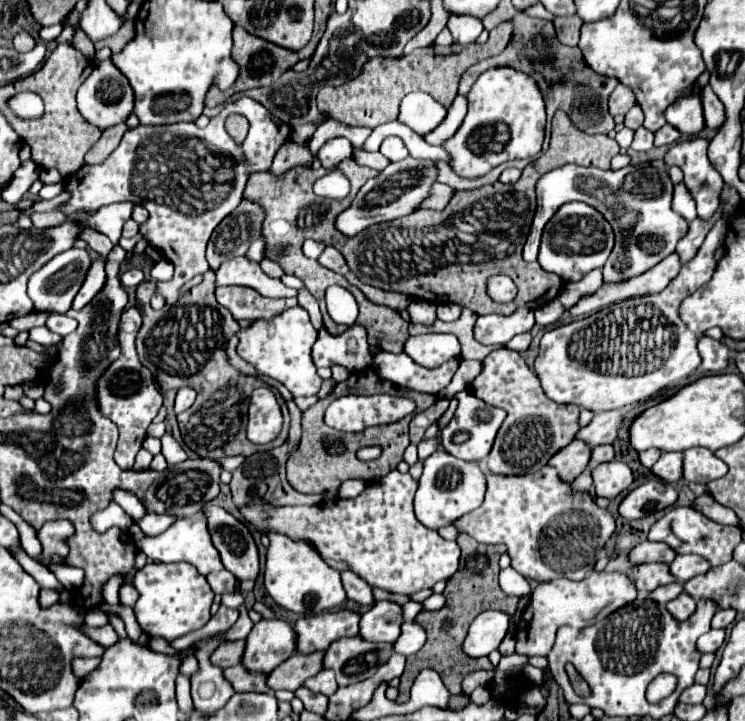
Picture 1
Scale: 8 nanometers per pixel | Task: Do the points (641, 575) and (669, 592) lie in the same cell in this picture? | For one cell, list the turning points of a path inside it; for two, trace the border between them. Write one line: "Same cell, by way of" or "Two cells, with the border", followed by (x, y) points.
Two cells, with the border (646, 595), (652, 593), (654, 590), (656, 590), (656, 588), (659, 588), (660, 586), (670, 585), (673, 581), (676, 581)

